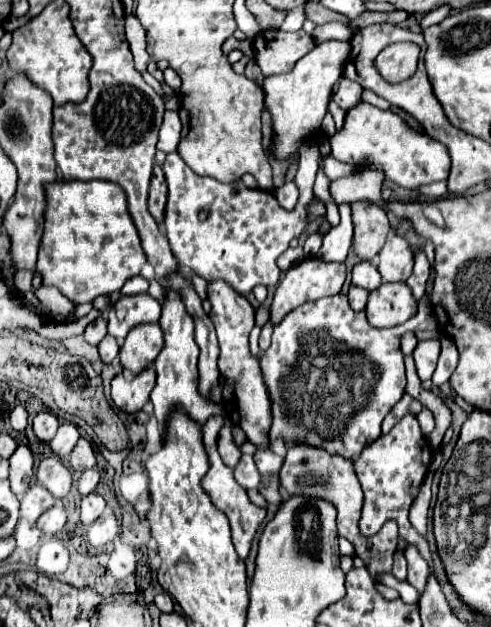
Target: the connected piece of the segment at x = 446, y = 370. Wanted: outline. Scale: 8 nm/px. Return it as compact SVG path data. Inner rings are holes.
M444 333L440 337L440 341L442 341L442 353L440 353L440 359L438 359L438 367L432 375L432 385L434 387L440 387L440 385L448 383L450 375L454 373L454 369L458 365L458 349L456 349L454 341L450 337L446 337Z

